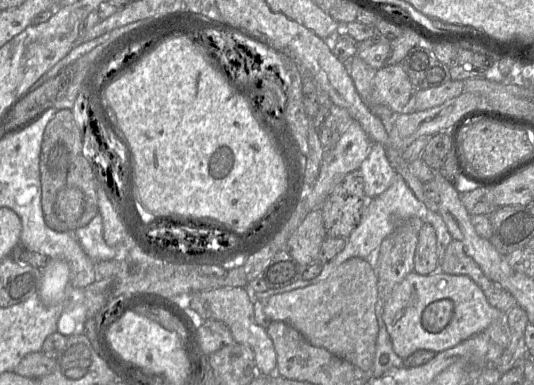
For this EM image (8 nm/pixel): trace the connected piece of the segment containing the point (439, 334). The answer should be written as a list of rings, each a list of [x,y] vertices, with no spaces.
[[[437,271],[420,275],[409,273],[392,291],[383,307],[383,321],[394,352],[406,359],[417,350],[440,352],[487,329],[505,313],[493,307],[482,289],[466,275]]]

